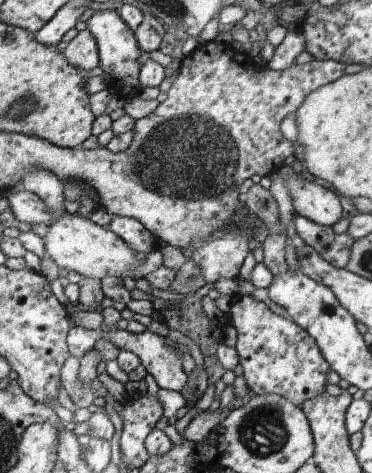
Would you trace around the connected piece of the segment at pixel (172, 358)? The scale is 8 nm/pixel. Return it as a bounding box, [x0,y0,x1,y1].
[99,329,188,392]

